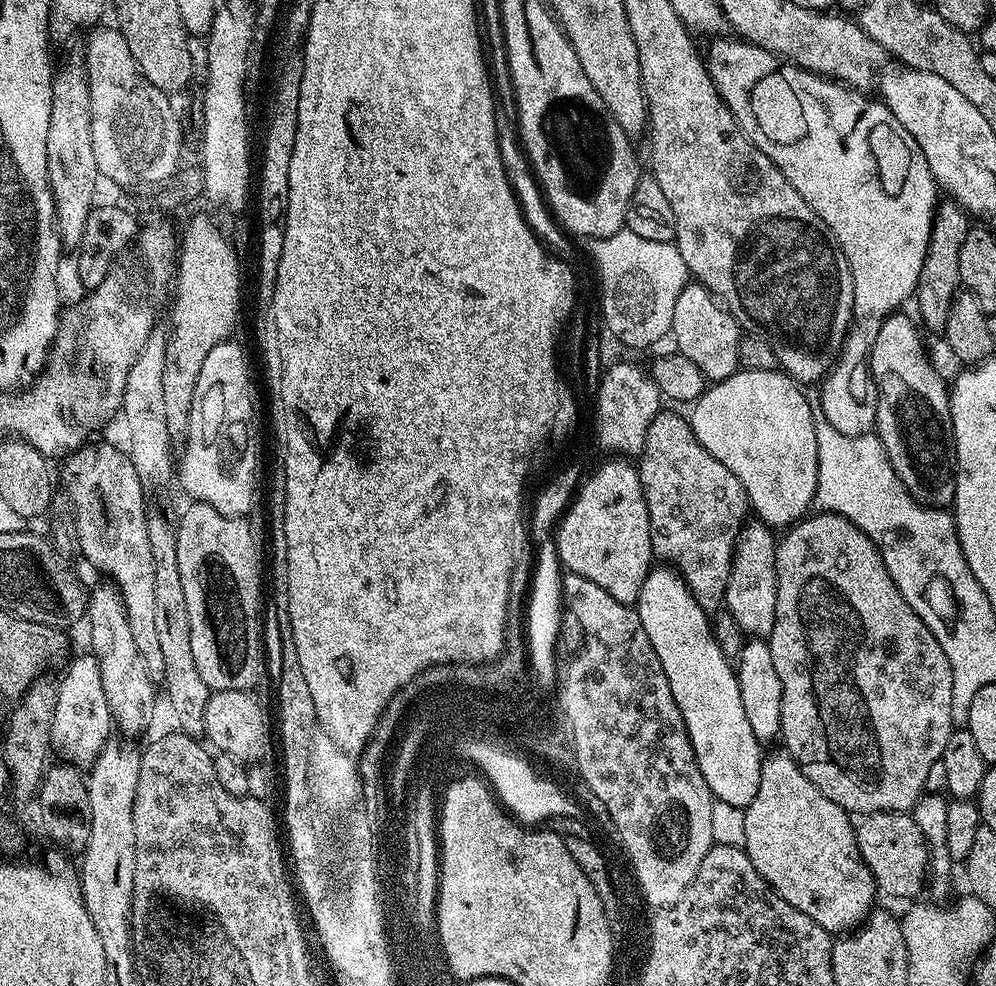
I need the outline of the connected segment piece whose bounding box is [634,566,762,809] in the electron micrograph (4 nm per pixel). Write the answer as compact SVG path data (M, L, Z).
M672 566L653 567L646 582L642 582L642 594L636 599L634 607L642 622L642 630L646 630L646 638L650 638L650 646L654 646L654 654L658 654L658 662L662 662L662 670L666 670L666 682L670 682L674 702L678 702L678 710L686 722L698 770L702 770L706 786L717 801L730 803L741 809L747 808L754 794L758 794L762 745L754 738L754 730L750 730L746 710L742 707L742 694L738 690L733 661L722 654L722 649L715 640L709 613L694 598L684 577Z

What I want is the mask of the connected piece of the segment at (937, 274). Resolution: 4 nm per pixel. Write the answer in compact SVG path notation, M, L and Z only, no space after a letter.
M955 202L947 203L937 203L936 217L932 223L932 233L926 250L926 262L922 266L922 274L918 278L918 286L914 293L914 305L916 304L917 310L920 311L919 321L936 330L943 330L946 326L952 300L962 288L958 270L958 250L962 250L962 242L966 242L966 234L970 227L970 216L964 207Z

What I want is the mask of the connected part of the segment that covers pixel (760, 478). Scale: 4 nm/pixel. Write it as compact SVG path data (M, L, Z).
M744 368L738 370L730 378L725 380L717 380L711 386L705 387L704 393L699 400L691 405L692 416L690 415L690 423L694 434L698 438L698 442L702 446L706 446L706 450L710 450L710 454L714 454L714 458L718 458L718 462L722 462L722 466L726 466L726 470L730 470L730 474L734 474L734 478L738 478L738 482L742 482L742 486L748 495L748 503L751 511L755 513L759 519L765 524L776 530L784 530L796 523L813 507L816 498L816 482L818 476L818 442L816 441L816 419L812 416L810 406L804 397L804 388L791 376L783 371L777 370L754 370L753 368Z

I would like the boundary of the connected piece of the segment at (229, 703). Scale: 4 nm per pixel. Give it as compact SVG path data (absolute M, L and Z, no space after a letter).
M222 690L212 692L206 702L203 735L217 753L233 756L245 762L263 761L274 744L270 734L273 721L268 719L268 708L252 690Z

